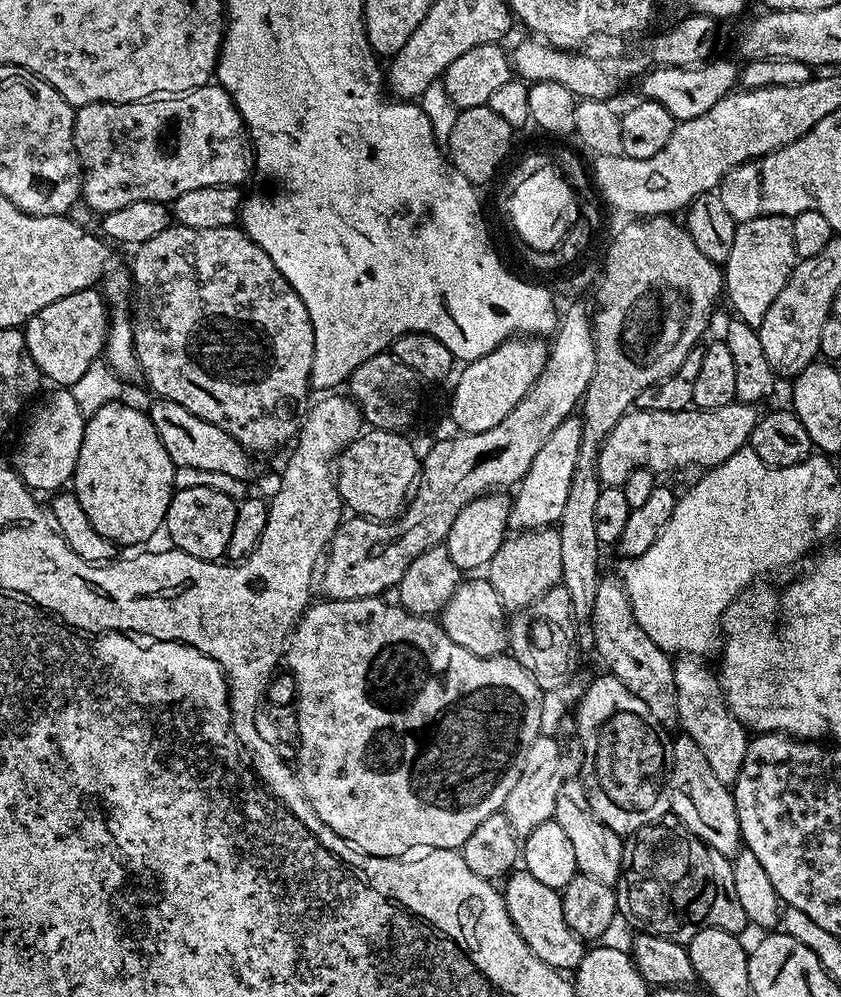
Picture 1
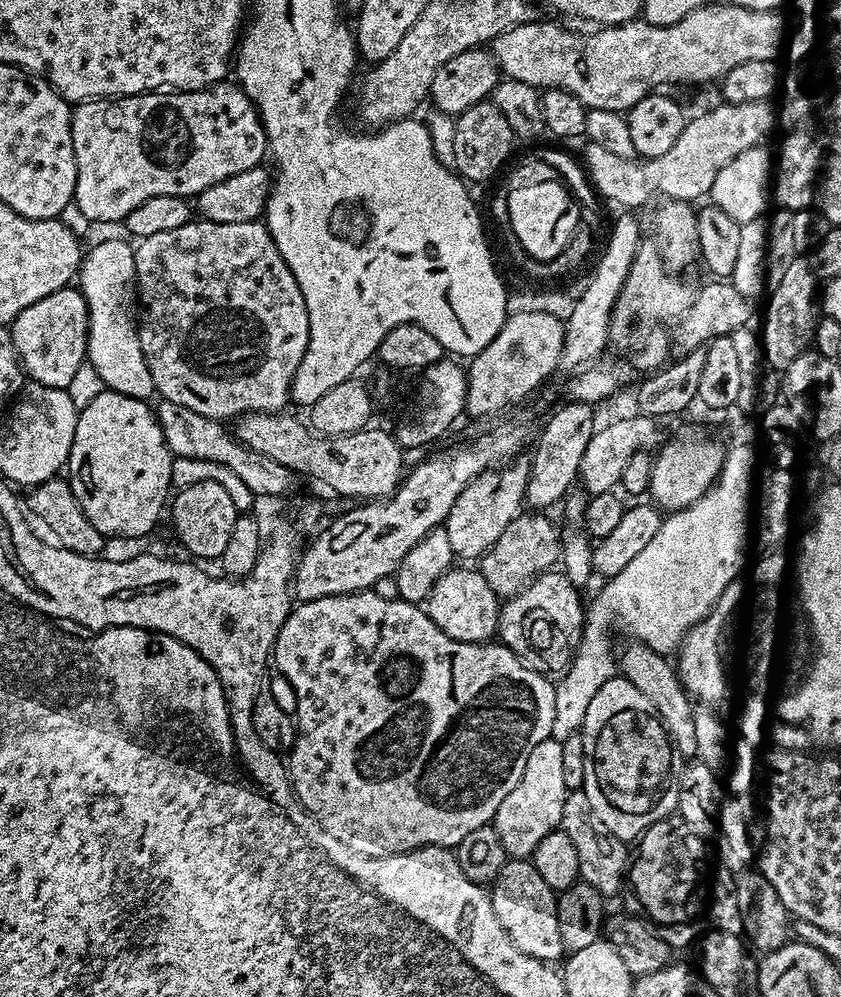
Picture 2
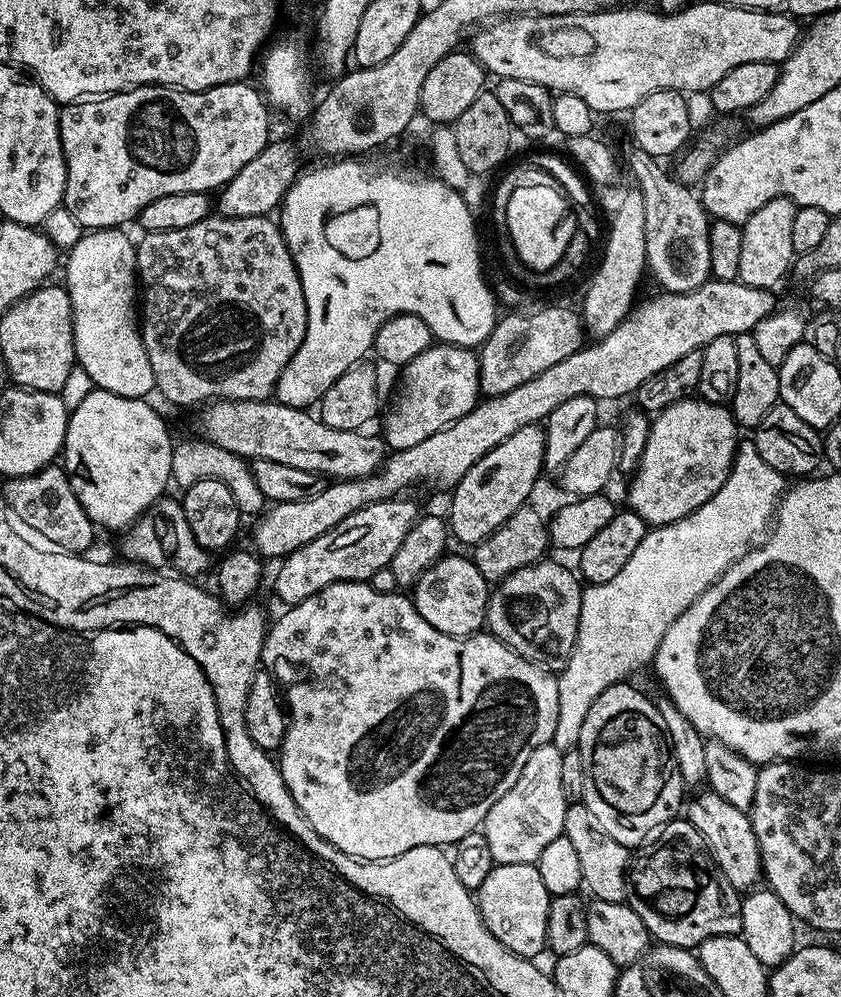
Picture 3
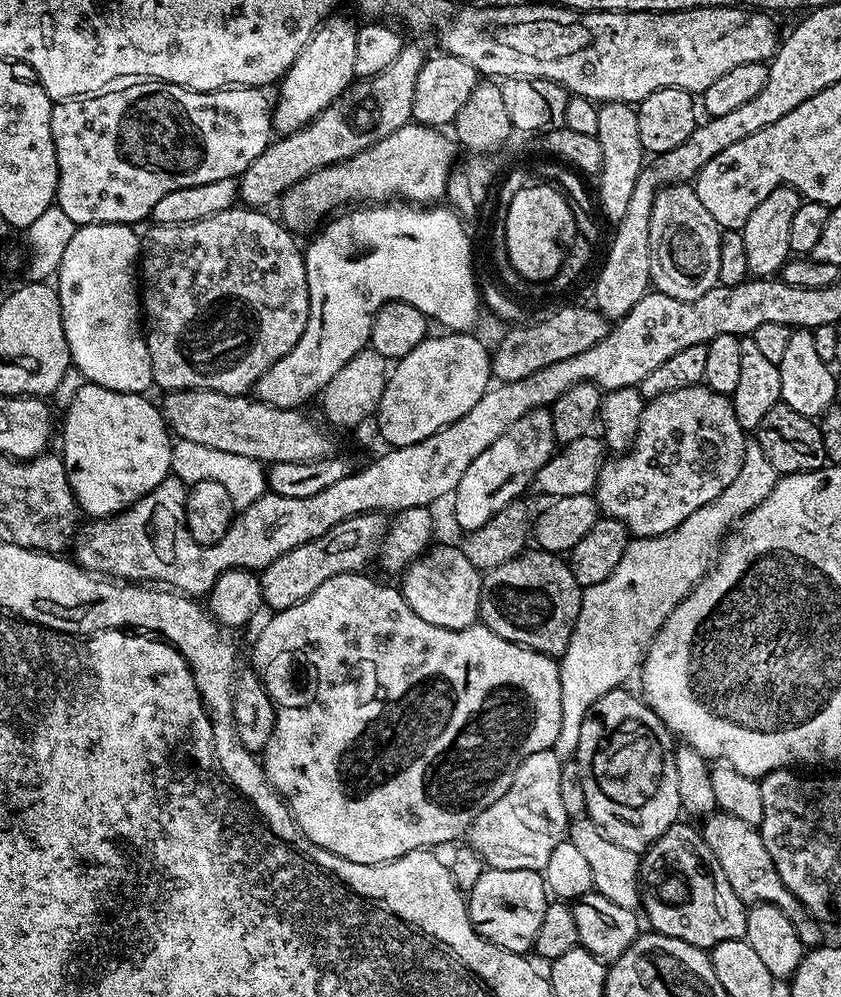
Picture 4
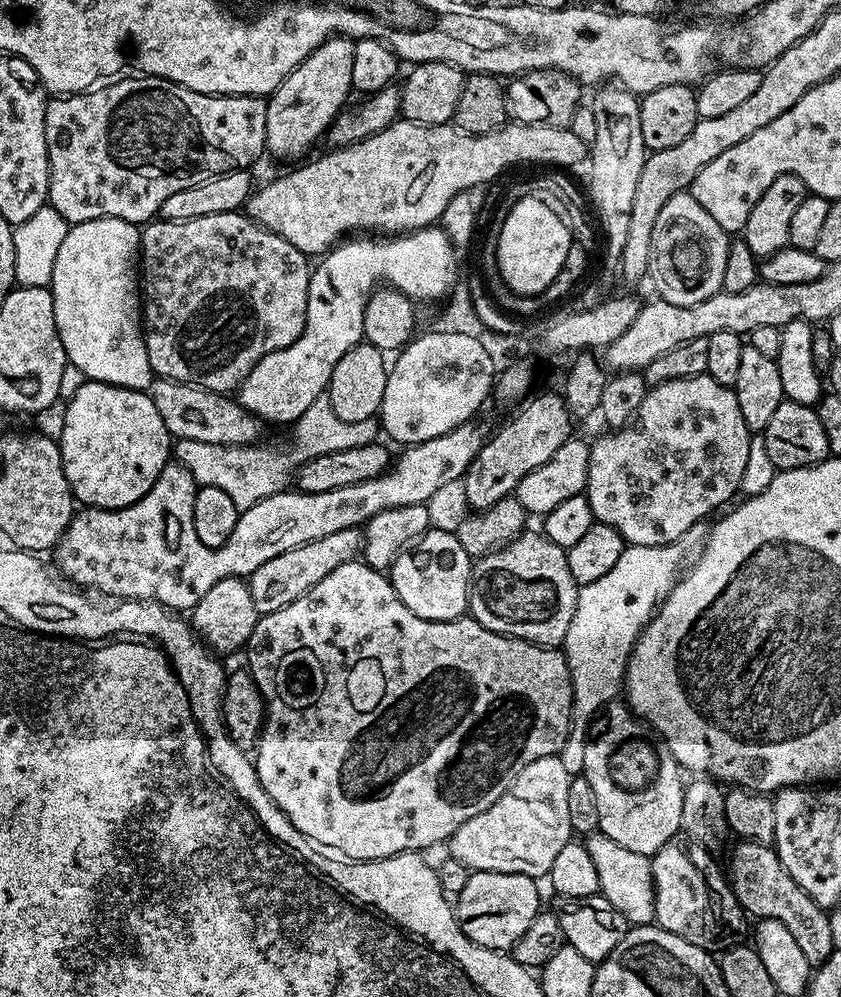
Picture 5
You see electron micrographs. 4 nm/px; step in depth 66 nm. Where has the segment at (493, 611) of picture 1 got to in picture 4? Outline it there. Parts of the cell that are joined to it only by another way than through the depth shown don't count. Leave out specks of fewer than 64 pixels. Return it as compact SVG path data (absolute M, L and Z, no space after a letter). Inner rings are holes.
M440 544L428 549L402 573L402 591L410 610L430 622L430 626L442 626L446 630L462 630L477 623L480 614L481 569L466 558L463 547Z

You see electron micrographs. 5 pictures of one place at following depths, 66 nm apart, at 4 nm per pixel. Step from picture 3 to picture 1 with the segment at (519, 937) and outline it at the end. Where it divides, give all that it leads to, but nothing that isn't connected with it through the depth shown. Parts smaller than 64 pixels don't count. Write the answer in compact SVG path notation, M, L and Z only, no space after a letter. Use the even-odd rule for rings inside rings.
M516 870L503 881L502 895L510 922L522 934L526 946L546 962L546 966L557 970L575 970L586 951L585 941L576 936L564 921L560 892L550 886L542 886L534 874Z

